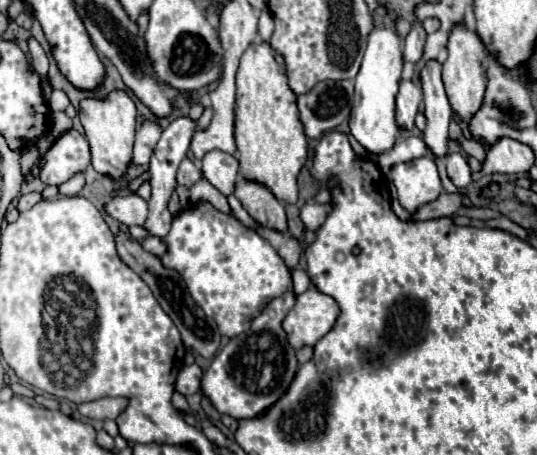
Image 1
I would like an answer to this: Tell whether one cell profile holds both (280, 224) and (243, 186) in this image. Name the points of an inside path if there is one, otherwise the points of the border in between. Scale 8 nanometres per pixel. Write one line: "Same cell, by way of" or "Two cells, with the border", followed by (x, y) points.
Same cell, by way of (266, 201)

